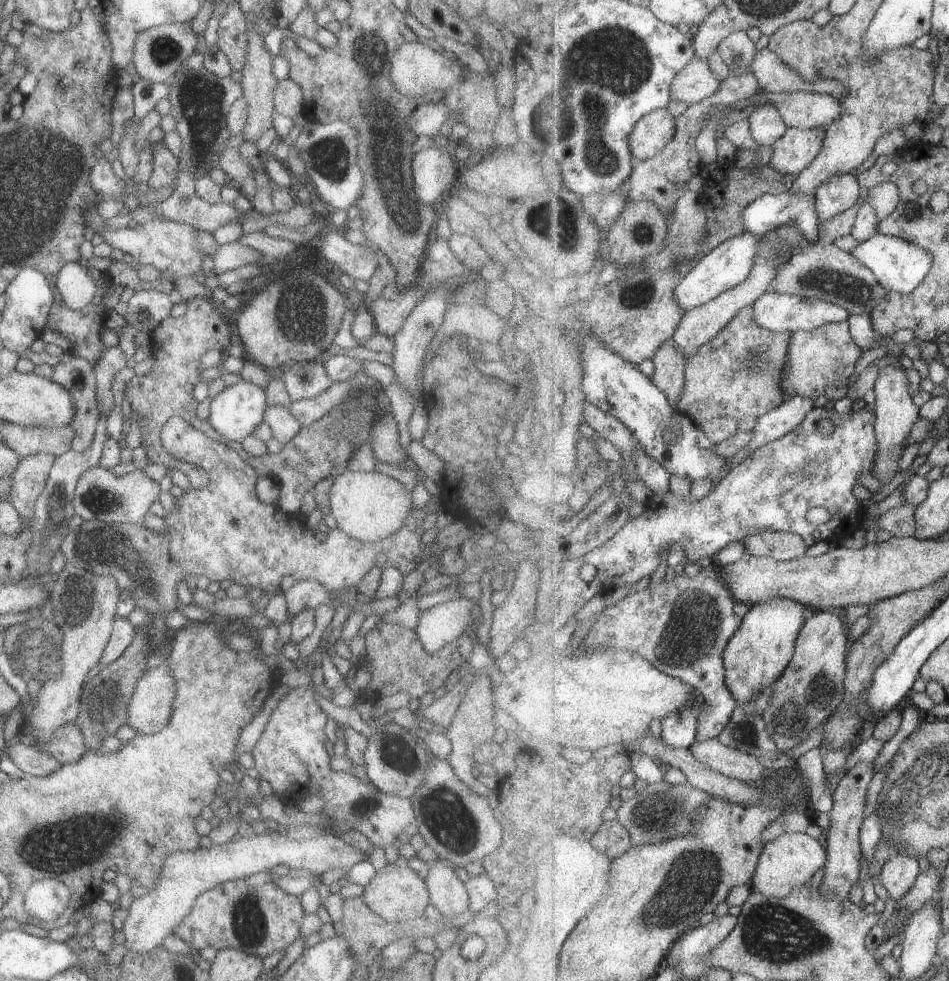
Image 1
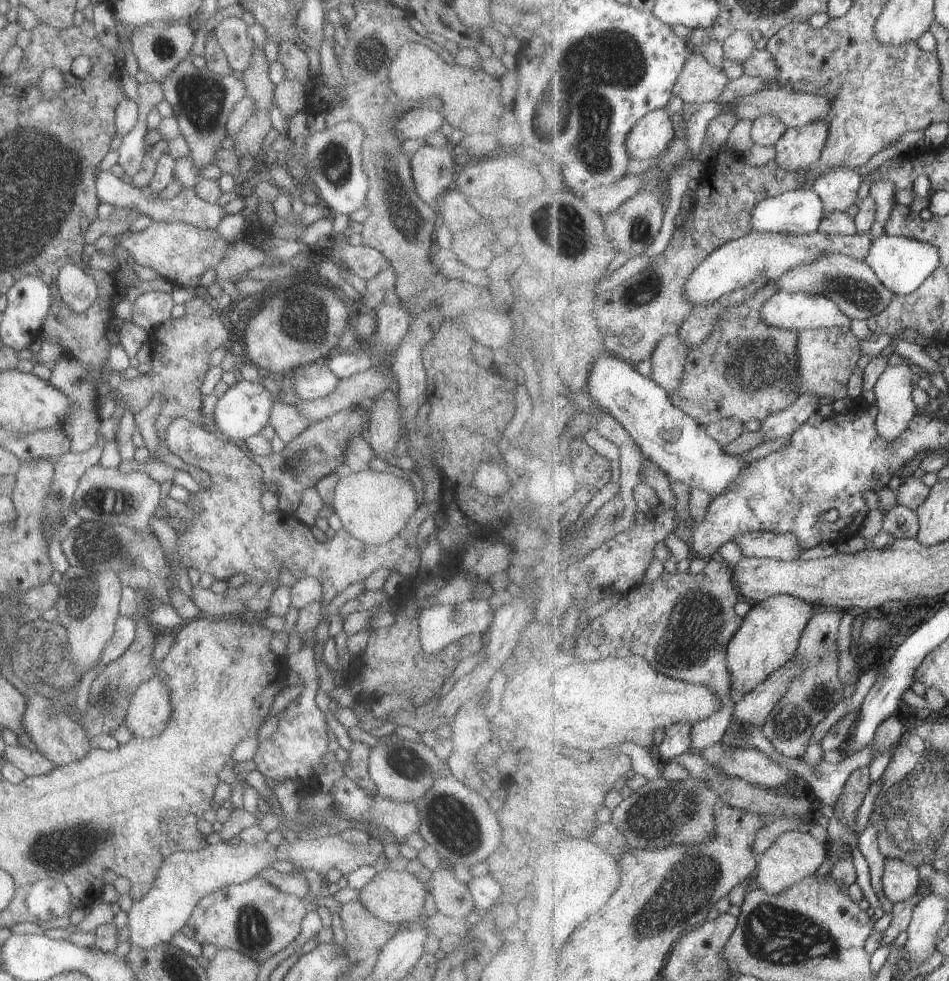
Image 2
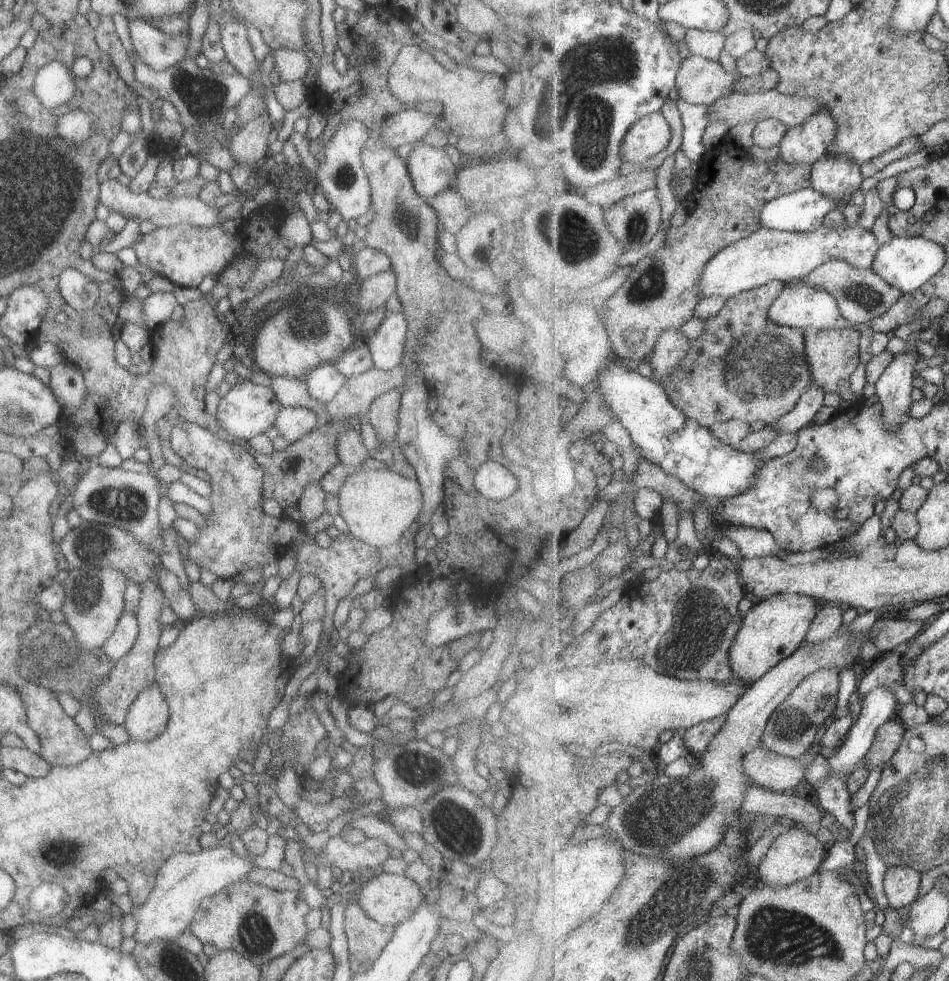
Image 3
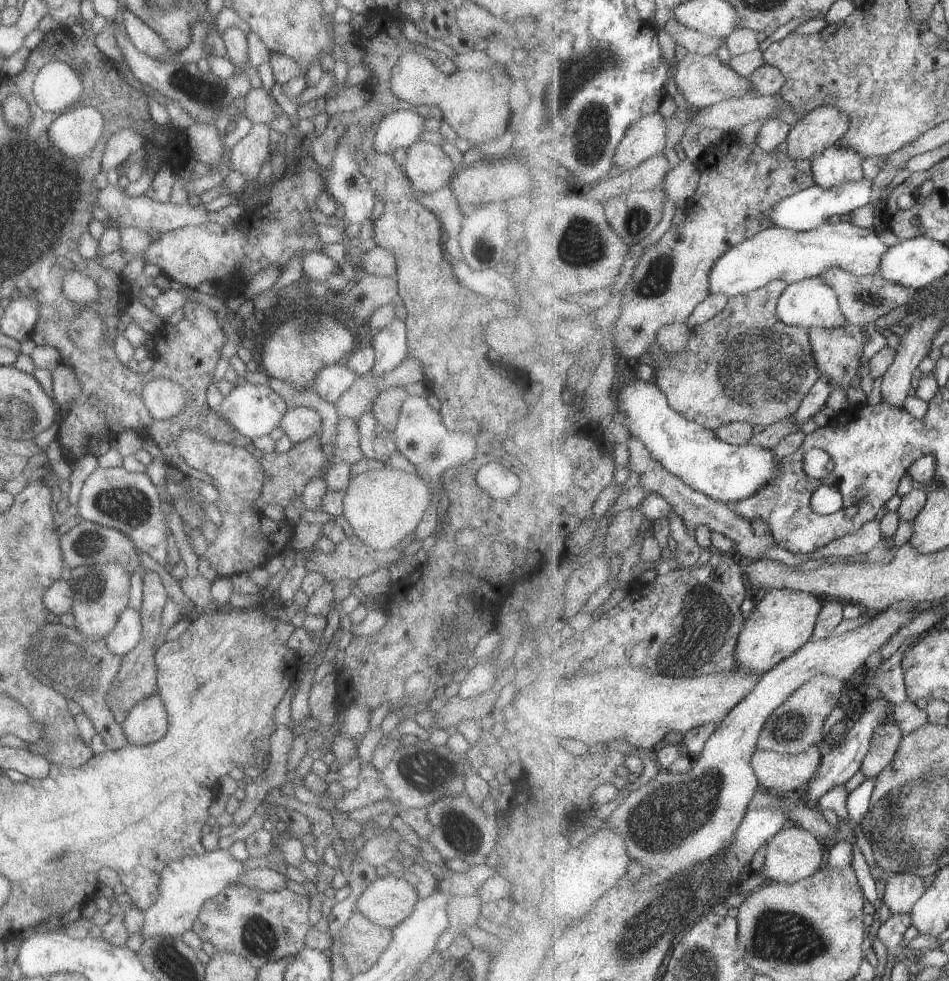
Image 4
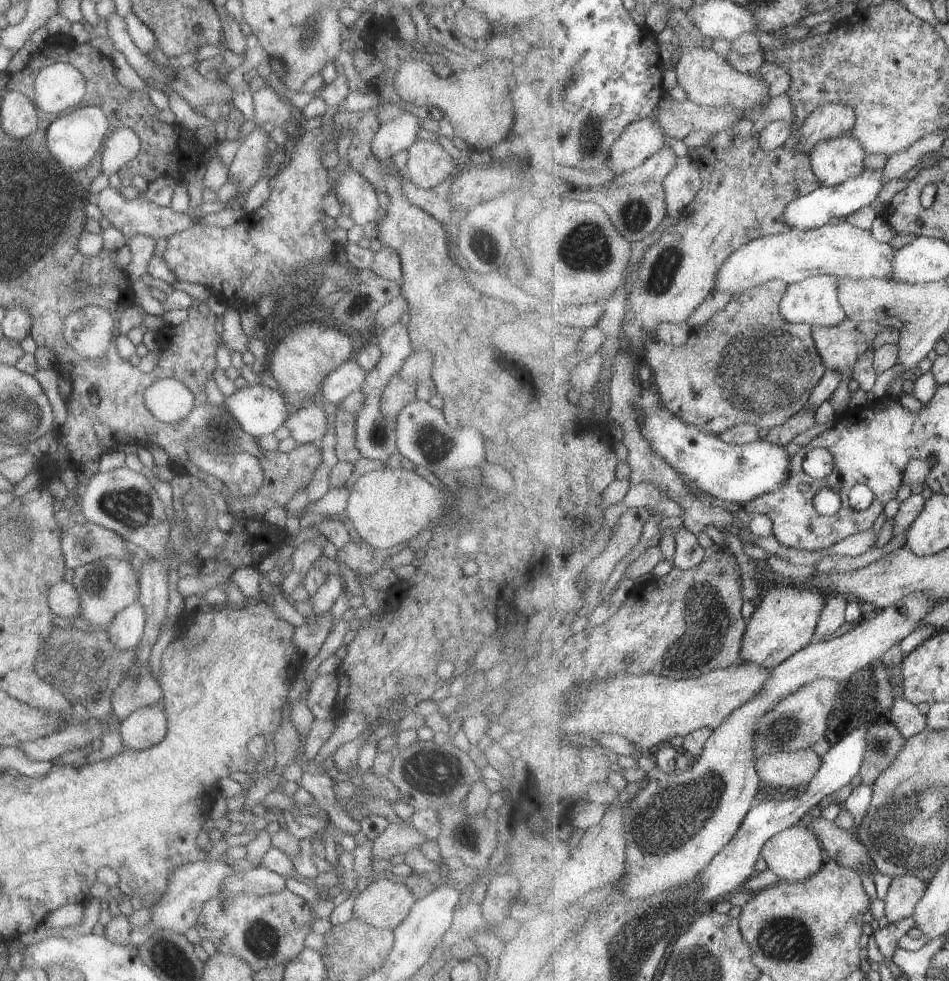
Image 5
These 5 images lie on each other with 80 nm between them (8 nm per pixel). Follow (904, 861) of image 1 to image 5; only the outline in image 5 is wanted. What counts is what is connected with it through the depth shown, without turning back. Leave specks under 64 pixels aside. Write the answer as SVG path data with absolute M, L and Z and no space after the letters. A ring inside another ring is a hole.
M915 875L892 879L884 899L888 922L896 923L913 917L916 914L917 903L925 896L927 887L928 882L923 882Z

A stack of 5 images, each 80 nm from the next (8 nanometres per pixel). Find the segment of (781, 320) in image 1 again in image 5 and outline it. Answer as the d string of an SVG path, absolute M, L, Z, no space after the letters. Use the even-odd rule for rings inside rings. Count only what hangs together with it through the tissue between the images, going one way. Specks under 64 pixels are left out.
M819 275L790 284L781 302L783 316L792 323L807 323L812 327L834 327L848 319L840 298L839 279L835 275Z

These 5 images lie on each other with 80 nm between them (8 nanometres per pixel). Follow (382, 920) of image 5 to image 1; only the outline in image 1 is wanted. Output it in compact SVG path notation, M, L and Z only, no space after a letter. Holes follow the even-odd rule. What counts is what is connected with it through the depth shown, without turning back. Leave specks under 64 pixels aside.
M395 864L377 870L369 883L363 887L360 895L365 906L377 914L382 920L398 922L409 920L409 918L422 917L424 909L428 905L428 893L425 884L413 870L409 868L399 868Z

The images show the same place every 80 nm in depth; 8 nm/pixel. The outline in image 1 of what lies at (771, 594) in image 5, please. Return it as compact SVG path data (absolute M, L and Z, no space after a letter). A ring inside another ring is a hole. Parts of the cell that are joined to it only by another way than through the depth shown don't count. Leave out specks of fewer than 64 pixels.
M779 597L749 607L743 624L724 650L726 681L739 705L775 684L790 665L799 633L806 624L805 608L803 603Z

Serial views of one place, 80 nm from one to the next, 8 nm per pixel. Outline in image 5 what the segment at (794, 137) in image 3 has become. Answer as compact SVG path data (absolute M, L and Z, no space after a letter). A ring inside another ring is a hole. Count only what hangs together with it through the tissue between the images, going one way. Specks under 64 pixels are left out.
M847 103L820 104L797 130L800 143L798 151L811 152L819 142L843 136L852 131L858 122L855 107Z

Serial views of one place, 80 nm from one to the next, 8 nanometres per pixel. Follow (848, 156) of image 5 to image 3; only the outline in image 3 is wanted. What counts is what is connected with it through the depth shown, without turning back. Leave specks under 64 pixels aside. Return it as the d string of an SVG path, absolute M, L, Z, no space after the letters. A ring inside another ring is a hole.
M827 152L812 164L812 187L842 201L850 201L850 196L861 188L863 179L860 164L843 155Z

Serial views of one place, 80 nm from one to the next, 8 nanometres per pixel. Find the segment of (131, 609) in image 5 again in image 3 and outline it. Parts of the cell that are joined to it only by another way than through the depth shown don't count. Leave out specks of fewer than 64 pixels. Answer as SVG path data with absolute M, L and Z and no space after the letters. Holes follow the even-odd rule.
M123 612L119 615L112 633L103 641L99 649L108 659L116 661L131 648L137 633L136 616Z

